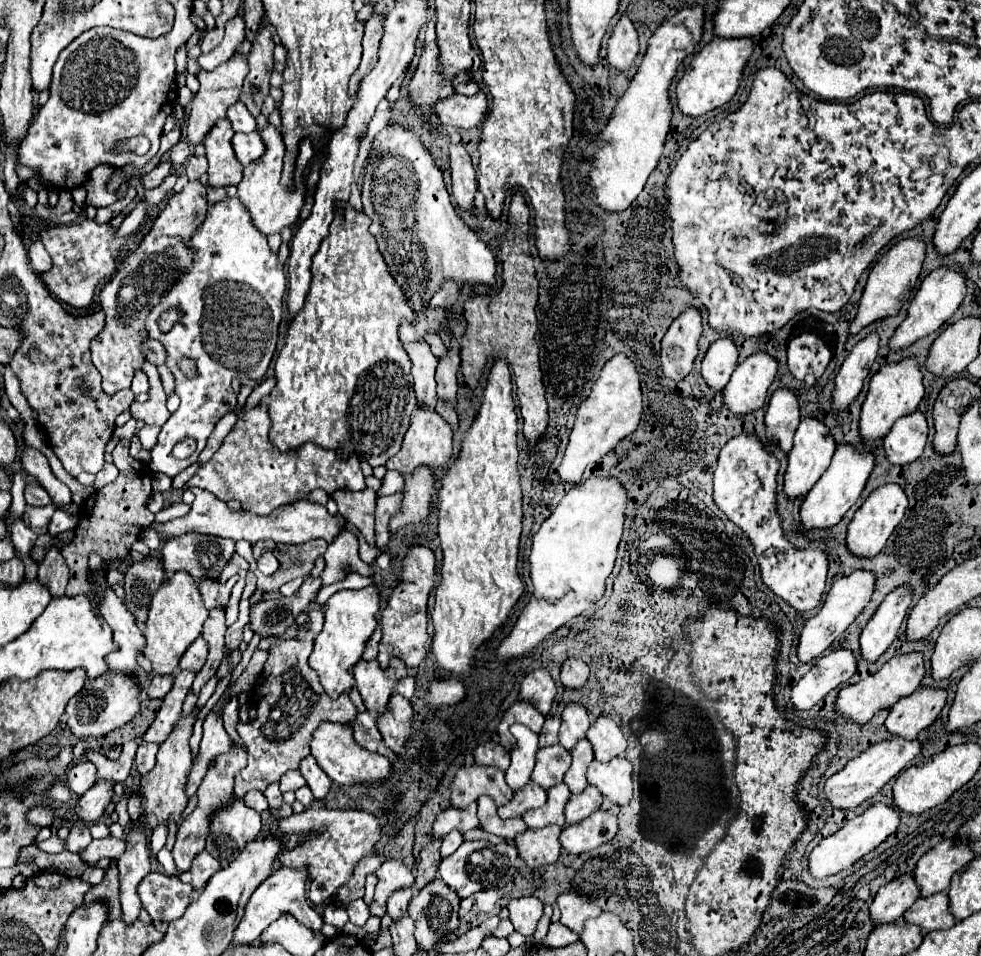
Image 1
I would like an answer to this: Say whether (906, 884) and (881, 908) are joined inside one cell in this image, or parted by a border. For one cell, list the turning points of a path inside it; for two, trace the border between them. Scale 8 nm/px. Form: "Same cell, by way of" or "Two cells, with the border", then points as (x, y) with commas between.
Same cell, by way of (880, 907)

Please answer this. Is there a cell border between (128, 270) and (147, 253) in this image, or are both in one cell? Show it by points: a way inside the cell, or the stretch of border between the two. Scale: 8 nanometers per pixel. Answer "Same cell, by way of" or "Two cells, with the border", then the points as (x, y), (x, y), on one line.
Same cell, by way of (137, 259)

